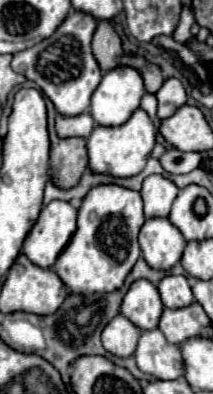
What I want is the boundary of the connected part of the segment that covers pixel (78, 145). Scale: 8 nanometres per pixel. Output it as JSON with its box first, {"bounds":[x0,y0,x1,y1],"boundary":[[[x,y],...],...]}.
{"bounds":[48,100,88,188],"boundary":[[[48,100],[48,132],[50,132],[50,164],[52,180],[60,188],[78,184],[84,168],[88,166],[88,150],[84,138],[60,138],[54,130],[54,104]]]}

